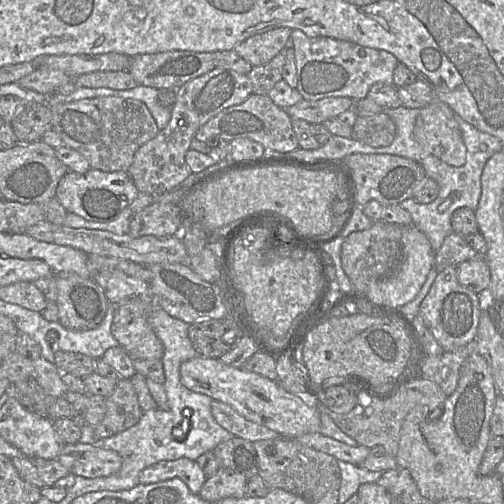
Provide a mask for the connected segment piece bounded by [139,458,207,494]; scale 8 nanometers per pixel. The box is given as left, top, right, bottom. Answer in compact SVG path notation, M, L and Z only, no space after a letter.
M179 458L145 468L139 475L139 483L152 484L172 478L181 479L193 494L199 494L207 479L196 461Z

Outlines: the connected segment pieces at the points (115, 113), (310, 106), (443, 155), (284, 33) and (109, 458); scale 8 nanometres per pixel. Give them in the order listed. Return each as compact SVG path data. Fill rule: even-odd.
M116 96L97 97L50 106L52 130L62 139L63 145L79 152L92 169L103 172L127 172L135 152L159 133L156 122L147 106L141 101Z
M327 97L320 100L301 100L286 109L291 119L300 119L309 124L323 123L337 118L346 110L353 109L355 101L349 97Z
M438 98L420 109L413 138L422 150L455 167L466 162L466 146L455 112Z
M279 27L251 36L233 50L253 67L262 66L270 62L285 47L290 36L290 28Z
M76 443L63 445L56 460L75 476L85 478L107 477L122 465L122 457L100 444Z

